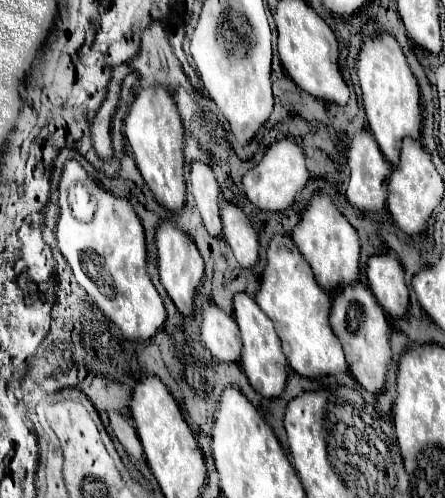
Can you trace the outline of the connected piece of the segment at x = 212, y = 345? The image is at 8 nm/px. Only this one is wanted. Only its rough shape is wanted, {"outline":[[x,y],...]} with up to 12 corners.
{"outline":[[203,301],[201,339],[217,361],[239,361],[237,321]]}

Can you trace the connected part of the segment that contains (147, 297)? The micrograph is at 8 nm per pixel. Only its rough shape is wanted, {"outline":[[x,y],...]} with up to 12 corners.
{"outline":[[79,163],[59,181],[57,243],[127,339],[167,313],[141,219]]}

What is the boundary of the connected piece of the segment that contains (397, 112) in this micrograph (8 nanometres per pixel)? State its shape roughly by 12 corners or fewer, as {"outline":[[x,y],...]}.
{"outline":[[393,35],[363,41],[369,131],[397,165],[421,137],[421,95]]}

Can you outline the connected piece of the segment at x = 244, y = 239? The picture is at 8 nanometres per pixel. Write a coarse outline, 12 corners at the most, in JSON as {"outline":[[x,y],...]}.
{"outline":[[221,201],[223,239],[241,267],[255,265],[259,241],[247,215]]}

